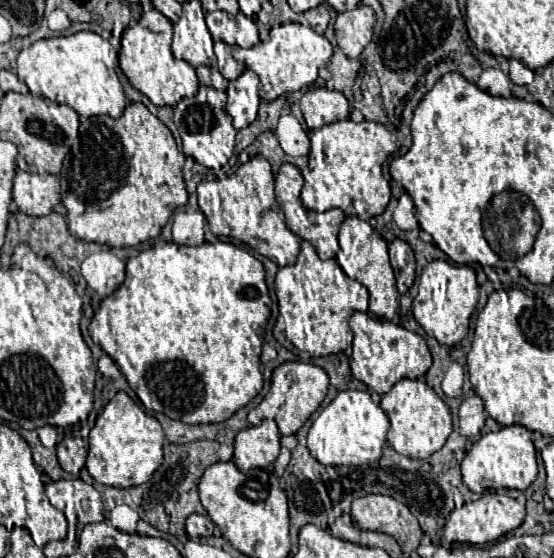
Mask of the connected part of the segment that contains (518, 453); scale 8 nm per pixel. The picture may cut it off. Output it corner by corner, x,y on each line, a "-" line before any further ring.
509,425
501,427
495,433
483,435
473,447
467,451
461,463
463,483
473,493
485,493
493,489
527,489
537,477
537,459
535,447
531,441
531,431
523,425

